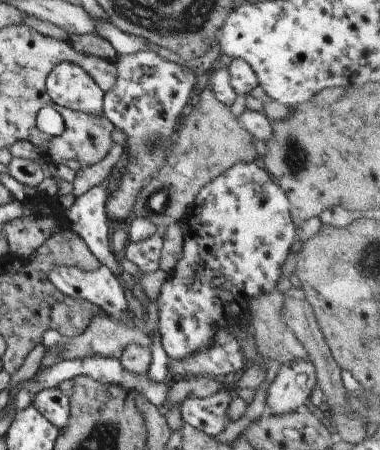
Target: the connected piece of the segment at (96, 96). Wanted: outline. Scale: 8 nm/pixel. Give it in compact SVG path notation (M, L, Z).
M62 61L46 79L49 97L59 107L69 108L75 116L93 114L103 118L104 92L80 65Z

